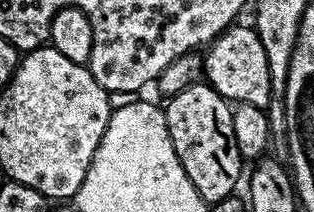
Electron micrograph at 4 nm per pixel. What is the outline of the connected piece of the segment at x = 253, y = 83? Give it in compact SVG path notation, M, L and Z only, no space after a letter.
M231 25L213 40L205 48L206 51L206 75L205 82L209 83L210 88L216 93L220 93L222 98L231 104L237 105L247 103L253 107L261 107L263 109L270 103L270 94L272 93L272 77L268 77L268 57L264 53L264 45L260 45L260 37L253 26L238 27L239 25Z

